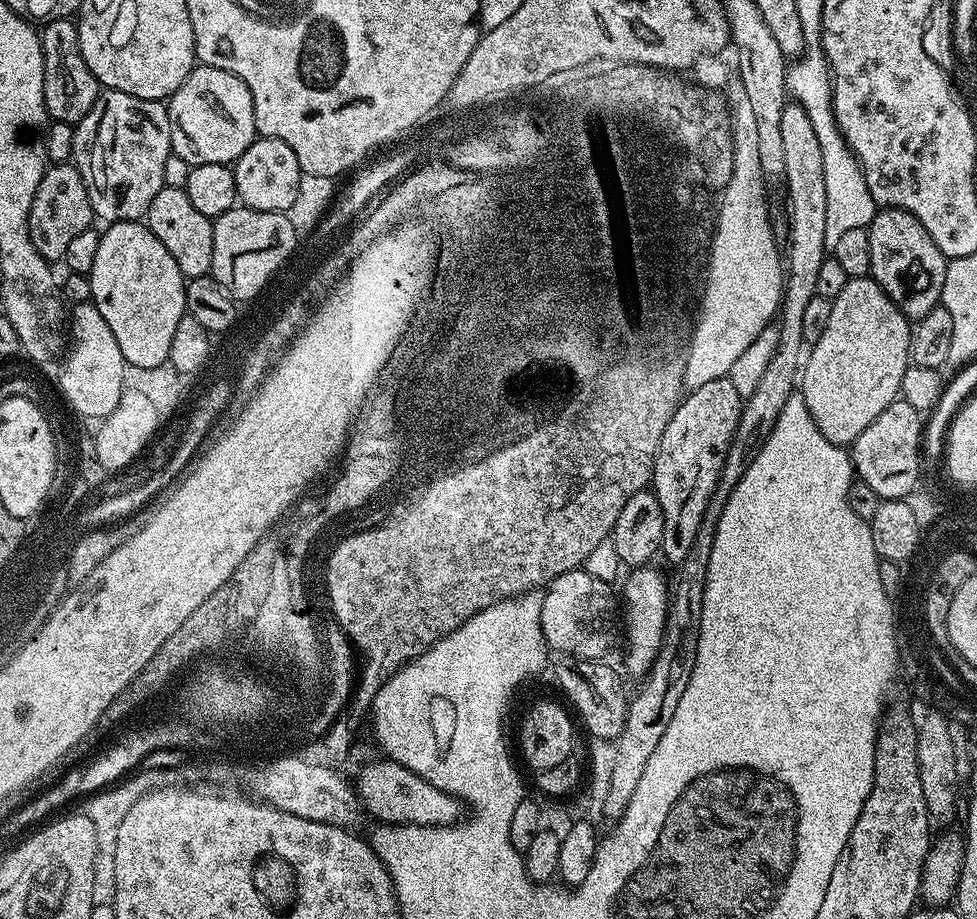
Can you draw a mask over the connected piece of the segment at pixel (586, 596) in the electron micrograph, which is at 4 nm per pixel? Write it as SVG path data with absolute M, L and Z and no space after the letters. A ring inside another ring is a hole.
M583 567L570 570L566 574L558 574L543 589L542 595L542 634L544 642L553 653L564 652L565 657L577 660L588 660L591 657L605 658L608 651L616 644L616 620L618 624L618 596L612 593L603 575L595 576L584 571Z

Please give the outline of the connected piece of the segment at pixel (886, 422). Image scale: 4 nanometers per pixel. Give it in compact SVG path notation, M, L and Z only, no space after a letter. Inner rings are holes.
M902 398L892 401L858 438L850 445L852 467L855 475L871 486L885 500L908 498L917 491L920 476L920 435L924 428L920 425L922 413L914 410L910 402Z

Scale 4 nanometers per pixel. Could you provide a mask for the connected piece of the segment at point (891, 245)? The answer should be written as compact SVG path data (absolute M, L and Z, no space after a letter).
M881 207L867 229L871 240L871 279L878 281L884 287L884 292L899 306L909 321L915 322L930 314L930 310L934 310L941 303L940 295L942 286L946 282L948 260L942 254L942 250L938 250L938 246L922 226L920 219L914 214L904 212L901 208Z

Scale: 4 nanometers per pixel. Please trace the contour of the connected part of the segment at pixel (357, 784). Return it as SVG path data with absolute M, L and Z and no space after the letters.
M379 758L354 776L354 787L364 803L365 813L382 824L417 824L418 826L449 827L461 819L462 801L458 796L438 790L414 770L387 758Z

